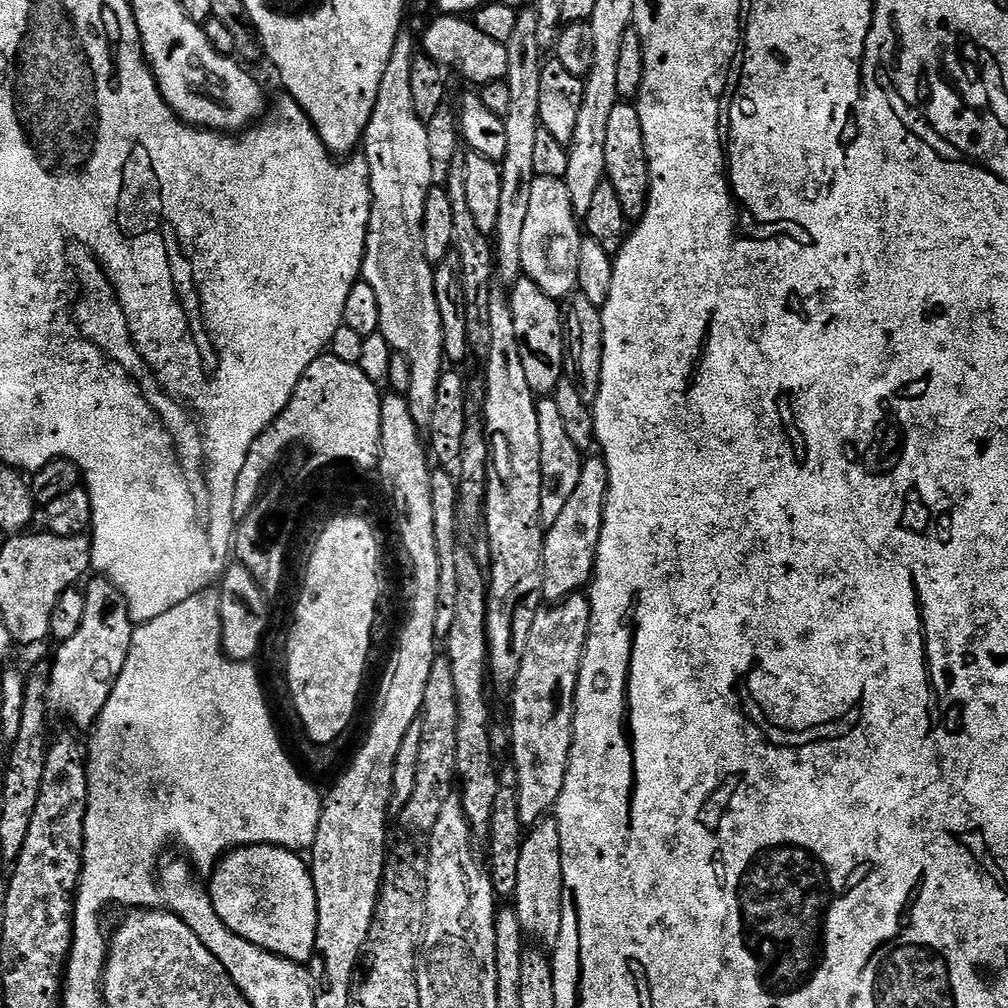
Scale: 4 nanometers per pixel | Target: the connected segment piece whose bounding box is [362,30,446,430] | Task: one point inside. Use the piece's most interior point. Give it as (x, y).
(400, 169)

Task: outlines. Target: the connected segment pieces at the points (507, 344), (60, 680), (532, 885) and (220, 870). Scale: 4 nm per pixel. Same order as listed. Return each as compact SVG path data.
M493 291L489 298L490 346L486 363L488 370L486 379L483 421L487 431L493 437L501 436L508 447L508 460L512 463L512 477L508 480L508 489L502 485L491 485L486 501L488 512L488 529L486 535L490 544L492 564L488 581L488 670L490 680L505 694L511 693L516 686L516 679L522 666L522 658L526 654L526 646L530 642L530 630L541 615L544 599L544 571L542 570L542 550L546 525L540 521L542 506L542 458L540 457L540 439L538 438L538 403L537 393L530 390L530 382L526 382L526 369L522 367L520 357L520 339L514 330L512 308L508 304L505 293Z
M99 574L91 577L85 583L83 594L85 613L82 614L82 626L78 626L74 638L63 641L57 647L60 649L57 650L56 657L50 660L52 673L48 683L48 706L53 713L61 712L62 715L69 716L78 727L88 730L95 725L96 720L102 714L102 710L126 666L126 658L130 654L132 645L134 621L128 612L128 603L124 600L124 596L109 582L107 577Z
M545 818L525 835L522 855L518 857L518 886L514 907L525 937L555 942L560 939L564 909L562 838L555 819Z
M248 844L224 853L219 864L211 869L212 884L207 885L212 905L222 922L234 934L246 938L254 946L273 952L284 960L307 965L316 955L316 931L318 930L318 898L312 881L312 870L307 859L290 848L269 844Z

